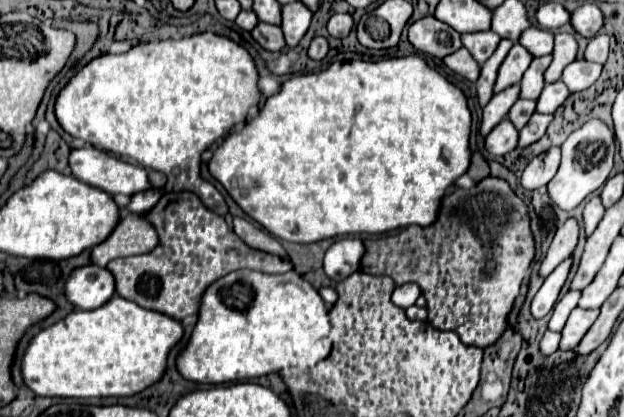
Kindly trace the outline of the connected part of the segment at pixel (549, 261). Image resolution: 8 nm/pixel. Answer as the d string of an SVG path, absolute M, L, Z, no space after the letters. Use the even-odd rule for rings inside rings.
M567 220L555 234L545 258L541 260L539 266L539 276L547 278L563 260L567 260L571 256L571 252L577 246L577 238L579 238L579 228L577 228L577 220Z

